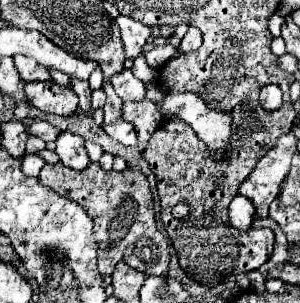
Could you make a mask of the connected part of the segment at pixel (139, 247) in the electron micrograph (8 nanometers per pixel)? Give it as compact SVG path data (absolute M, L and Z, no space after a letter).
M63 163L45 165L39 175L39 183L51 187L59 195L77 201L93 219L95 239L99 243L99 271L111 275L119 261L147 275L163 275L169 265L169 243L159 233L153 211L153 197L149 181L143 171L125 167L123 173L105 171L99 163L89 163L83 173L67 169Z

